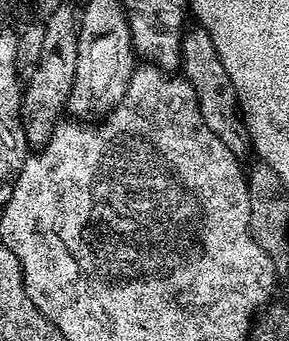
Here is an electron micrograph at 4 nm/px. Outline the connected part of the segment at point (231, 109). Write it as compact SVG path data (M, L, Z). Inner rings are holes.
M200 26L190 27L181 38L181 72L188 83L196 90L196 98L199 102L199 112L203 122L210 127L231 154L238 158L245 158L250 155L251 145L245 122L240 116L240 109L237 106L237 95L219 59L215 44L211 41L210 35ZM193 28L193 29L192 29Z

